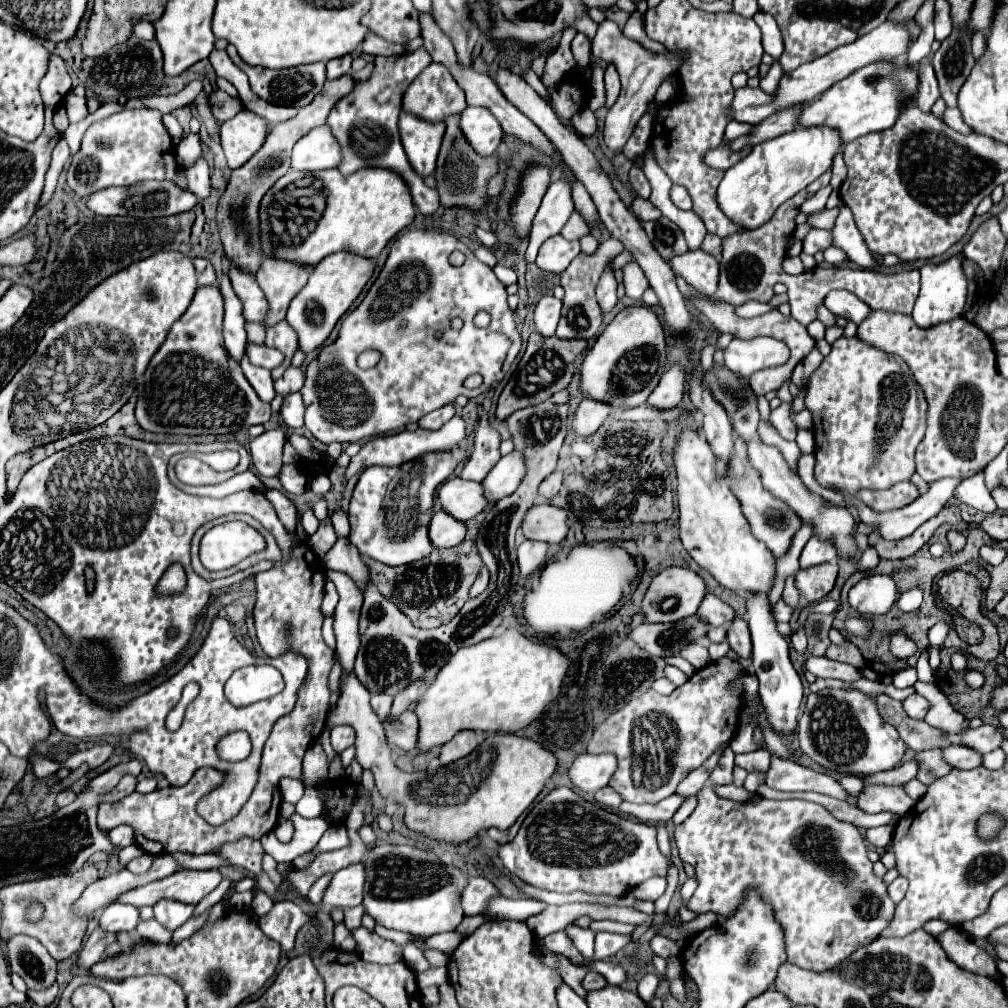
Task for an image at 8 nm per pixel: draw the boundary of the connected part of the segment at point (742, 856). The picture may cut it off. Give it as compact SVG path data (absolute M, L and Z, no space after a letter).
M706 786L698 792L696 810L674 828L674 840L680 858L692 864L698 876L698 888L688 902L688 910L698 914L714 912L728 918L744 902L748 890L756 888L762 900L772 906L776 922L782 924L788 962L800 968L814 972L836 968L854 950L876 940L894 916L894 902L882 878L872 872L872 862L866 856L868 850L858 828L836 820L820 804L766 798L760 802L734 802L716 796Z

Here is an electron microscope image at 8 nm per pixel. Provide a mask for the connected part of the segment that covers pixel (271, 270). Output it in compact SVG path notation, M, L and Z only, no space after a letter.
M264 258L256 272L258 286L268 300L268 312L264 318L266 328L284 320L290 300L304 288L312 268L304 268L294 262Z

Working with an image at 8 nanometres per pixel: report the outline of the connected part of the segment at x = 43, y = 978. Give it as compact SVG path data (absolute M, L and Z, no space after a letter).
M14 936L8 944L6 944L6 952L8 952L8 962L10 962L10 970L16 972L18 976L24 978L26 986L30 990L44 990L48 986L52 986L56 982L56 960L52 956L48 956L48 950L30 936Z

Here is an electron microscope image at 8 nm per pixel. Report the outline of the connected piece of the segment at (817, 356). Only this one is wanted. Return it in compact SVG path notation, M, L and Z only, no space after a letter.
M814 348L814 350L794 368L792 384L798 386L798 394L796 394L796 398L794 398L794 408L796 408L796 412L798 412L798 410L804 410L804 394L806 394L806 388L808 388L808 380L810 380L810 376L812 376L812 372L820 366L822 358L824 358L824 356Z

